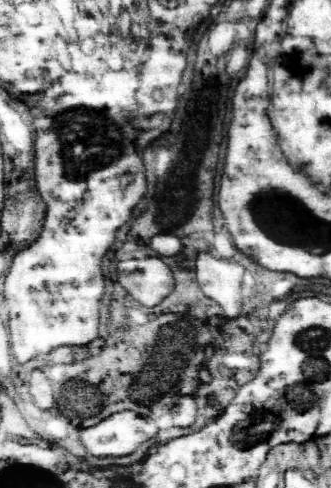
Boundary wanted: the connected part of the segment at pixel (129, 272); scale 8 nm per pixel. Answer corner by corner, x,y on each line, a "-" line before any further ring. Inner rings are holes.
160,257
118,263
118,283
144,307
158,305
174,291
172,269

